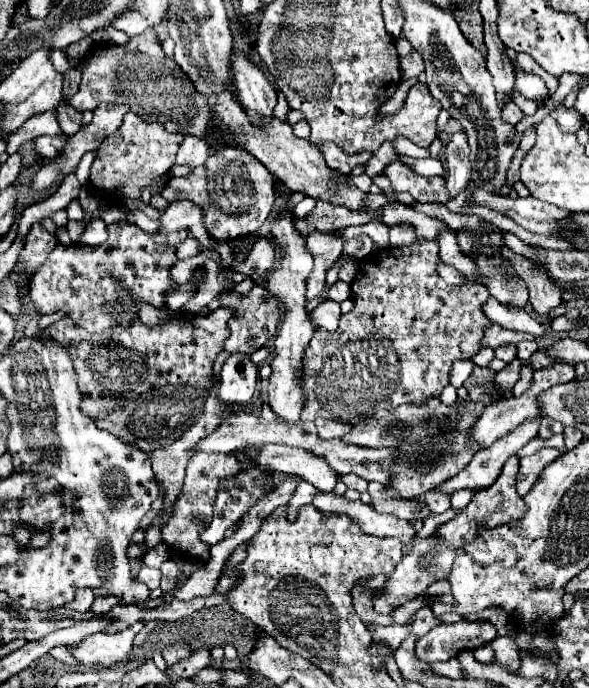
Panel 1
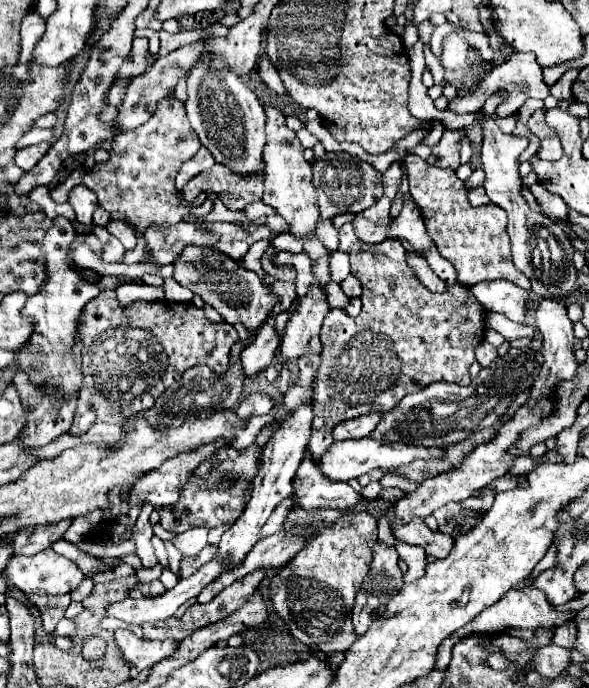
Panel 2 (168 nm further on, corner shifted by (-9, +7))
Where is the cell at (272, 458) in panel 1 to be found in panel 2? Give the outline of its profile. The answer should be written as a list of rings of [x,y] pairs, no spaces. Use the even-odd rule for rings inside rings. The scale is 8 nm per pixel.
[[[372,437],[364,439],[348,439],[348,441],[334,441],[328,451],[320,457],[318,469],[332,481],[350,481],[354,477],[360,477],[368,473],[370,469],[384,469],[384,467],[400,467],[404,463],[410,463],[414,459],[432,459],[438,457],[438,447],[414,447],[404,443],[388,443],[388,441],[376,441]]]

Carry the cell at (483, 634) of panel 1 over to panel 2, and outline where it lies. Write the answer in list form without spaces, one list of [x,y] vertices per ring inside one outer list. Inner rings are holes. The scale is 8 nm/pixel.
[[[524,587],[524,589],[512,589],[508,593],[502,595],[500,601],[496,601],[492,607],[486,607],[482,613],[478,613],[466,627],[462,627],[460,631],[452,633],[448,639],[444,639],[444,643],[438,649],[438,657],[436,657],[436,669],[442,671],[448,667],[450,663],[450,653],[452,647],[468,637],[468,635],[498,635],[504,633],[508,629],[538,629],[538,627],[558,627],[569,620],[568,612],[556,611],[546,599],[544,595],[540,595],[540,591],[536,591],[534,587]]]

